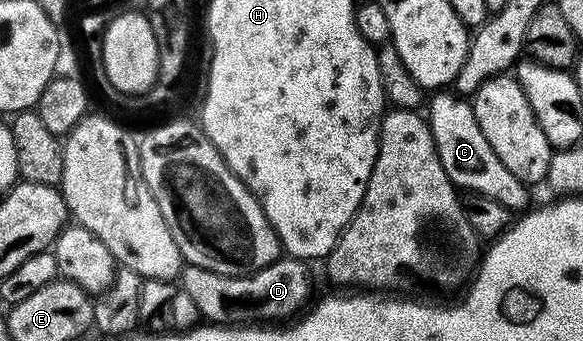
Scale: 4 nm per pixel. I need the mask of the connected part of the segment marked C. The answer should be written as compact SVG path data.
M439 91L432 97L435 98L432 99L431 106L430 101L426 106L425 116L431 122L433 143L437 147L441 167L445 167L445 175L449 175L456 189L468 194L488 196L510 211L526 210L528 186L521 179L517 179L517 175L513 175L513 171L509 171L509 167L505 167L501 159L497 159L497 151L493 151L493 147L489 147L489 139L481 135L474 104L466 96L454 91Z

